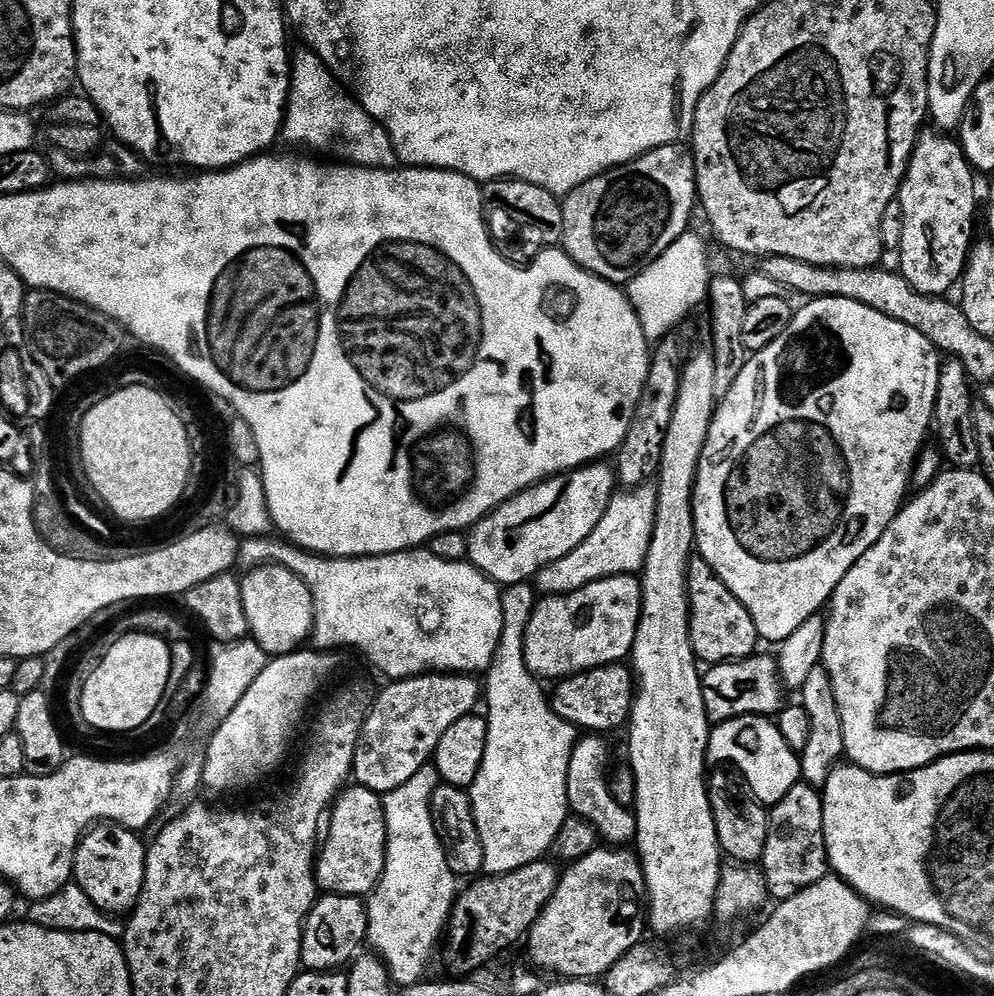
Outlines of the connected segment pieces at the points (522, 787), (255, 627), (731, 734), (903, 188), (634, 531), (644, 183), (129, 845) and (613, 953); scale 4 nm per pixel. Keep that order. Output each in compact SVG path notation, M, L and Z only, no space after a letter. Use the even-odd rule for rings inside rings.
M528 580L517 584L509 584L500 593L502 602L502 630L497 650L490 666L486 669L486 677L482 684L482 696L488 699L488 733L486 734L486 750L478 774L470 789L472 797L472 813L478 826L478 834L484 847L483 871L488 874L503 874L513 866L545 855L548 847L557 843L557 836L563 824L570 816L568 807L568 767L572 754L577 747L576 725L566 722L558 714L554 714L549 697L539 679L532 675L526 666L524 657L524 639L526 626L532 617L538 592Z
M266 563L253 567L242 584L248 605L248 627L251 635L272 658L295 652L312 634L314 606L312 590L298 573L284 564Z
M755 711L732 714L720 725L713 727L708 734L707 759L721 760L721 765L731 766L750 786L752 793L765 806L782 802L790 789L801 783L800 756L782 736L775 719L767 720L767 715Z
M940 130L921 131L920 139L916 141L916 148L912 151L912 157L908 163L908 169L904 175L904 180L900 183L900 195L898 197L902 206L902 214L905 216L905 225L902 229L902 240L898 249L898 255L900 255L900 265L898 265L898 271L901 276L906 278L906 282L910 282L910 286L914 286L914 290L918 290L922 294L927 296L942 296L947 297L948 292L952 287L961 283L964 270L968 267L968 254L972 251L972 245L974 243L974 235L972 236L972 227L976 224L976 179L978 179L977 173L974 171L971 164L969 164L967 158L964 156L964 151L960 145L959 139L950 137L951 135L945 134Z
M641 486L613 495L602 522L598 522L596 529L569 556L540 569L534 577L535 587L544 594L572 592L602 576L614 576L618 572L639 573L648 557L656 525L656 488L648 487Z
M679 143L667 144L661 148L650 150L642 154L637 160L631 160L625 164L619 164L617 168L609 168L606 172L599 172L594 178L590 178L584 184L580 184L573 192L563 197L562 207L564 210L564 238L562 241L563 251L578 266L585 268L587 272L593 272L604 280L610 280L613 284L620 286L632 279L636 273L643 271L648 264L654 262L668 247L674 244L684 232L689 231L692 220L692 211L697 211L698 197L696 194L696 164L692 160L692 153L687 147L680 148Z
M108 822L84 833L76 850L74 880L101 912L128 914L140 903L144 867L148 857L145 841L142 842L140 839L141 837L132 829Z
M596 846L584 857L571 861L557 879L554 894L526 936L534 963L572 978L596 978L638 941L632 927L646 908L640 857L624 846L603 847Z

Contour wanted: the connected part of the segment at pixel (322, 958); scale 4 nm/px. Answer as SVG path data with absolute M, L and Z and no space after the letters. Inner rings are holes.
M321 895L304 919L304 937L300 943L301 965L313 972L343 969L361 951L360 943L365 943L367 935L368 910L361 897Z

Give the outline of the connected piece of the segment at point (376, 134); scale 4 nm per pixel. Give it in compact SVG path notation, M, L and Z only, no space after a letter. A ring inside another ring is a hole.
M300 46L300 49L293 51L290 56L292 65L292 81L288 87L288 106L284 109L284 126L282 129L283 139L288 139L292 144L305 144L308 148L321 148L324 152L337 152L337 157L343 158L345 161L353 164L363 164L365 168L390 168L397 163L398 157L396 151L392 148L392 140L388 136L388 132L375 120L365 108L363 108L356 100L355 96L351 95L347 88L336 79L336 75L331 72L326 66L326 62L322 62L322 58L318 58L318 54L313 52L307 46Z

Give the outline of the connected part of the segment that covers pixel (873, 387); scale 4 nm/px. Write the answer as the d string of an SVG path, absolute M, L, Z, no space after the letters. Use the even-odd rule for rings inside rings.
M822 296L807 301L805 308L797 307L792 320L772 342L759 352L749 355L742 374L730 390L717 403L708 427L704 449L696 467L696 484L692 488L692 517L696 527L695 551L699 559L709 564L718 578L746 606L761 641L769 640L779 646L808 618L819 613L831 601L832 593L846 578L846 574L882 538L890 522L900 513L909 495L908 483L912 480L912 467L924 448L924 439L934 424L938 398L941 353L925 336L910 326L878 314L862 302L841 296Z

